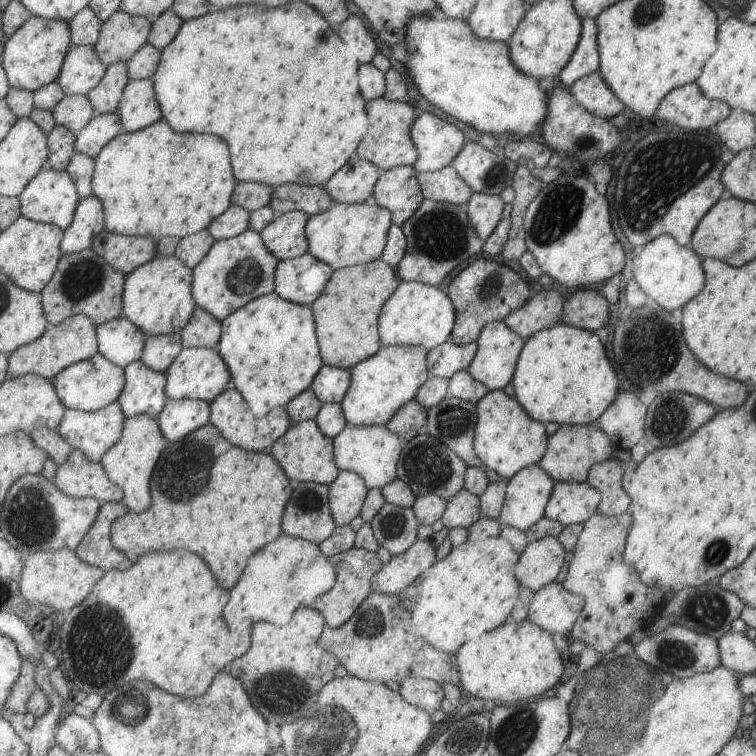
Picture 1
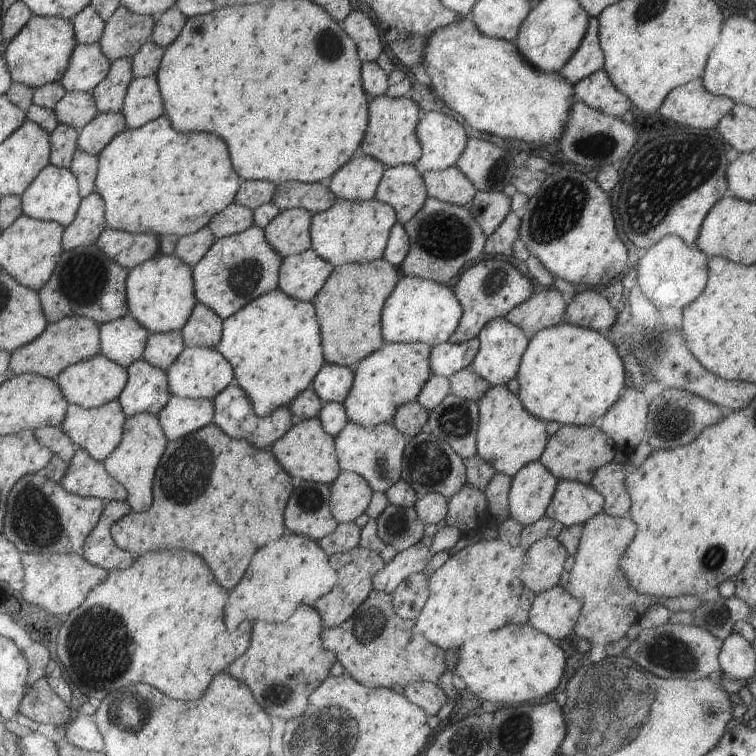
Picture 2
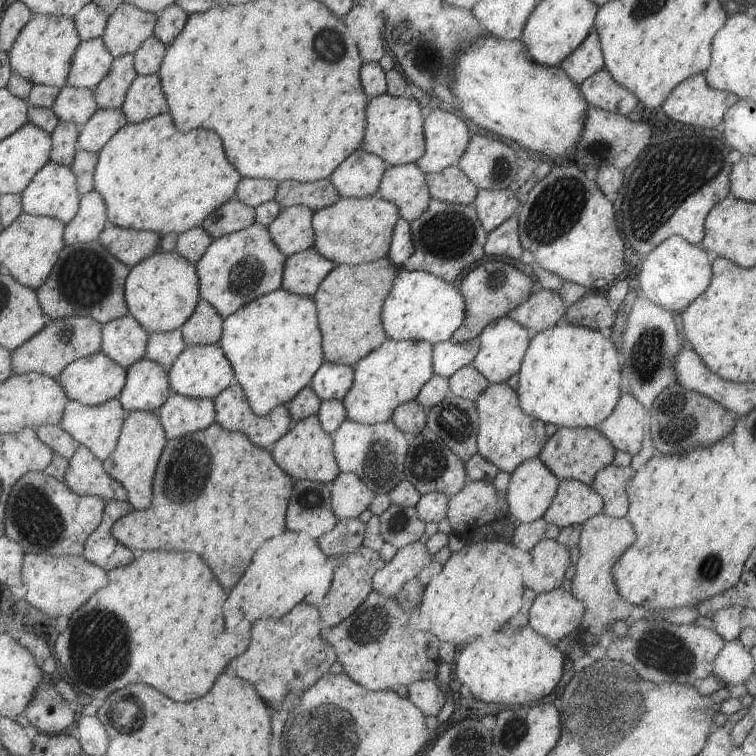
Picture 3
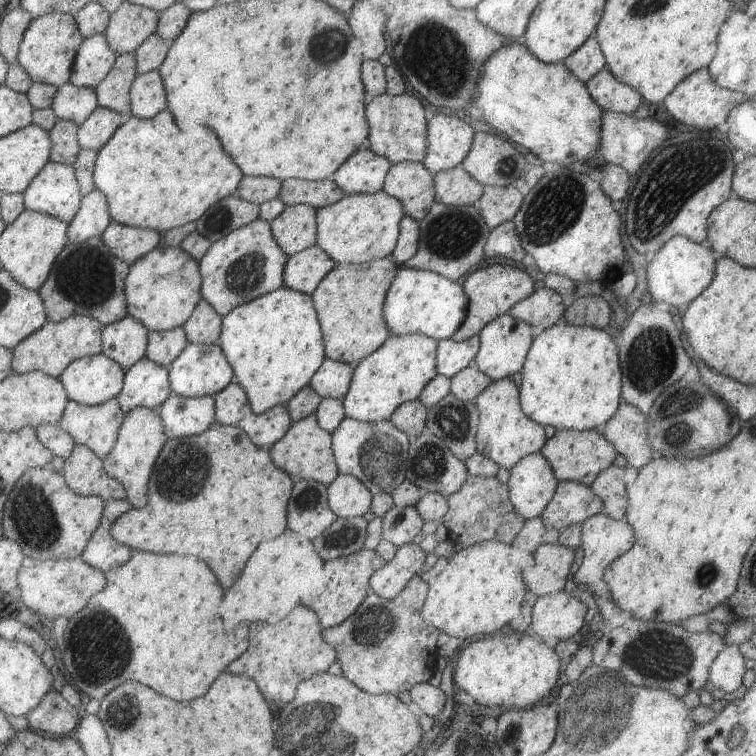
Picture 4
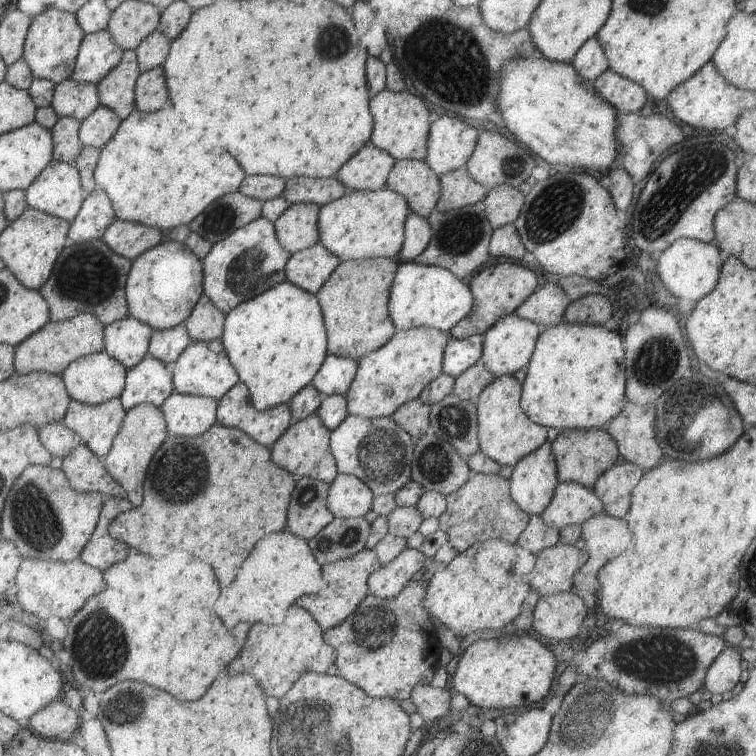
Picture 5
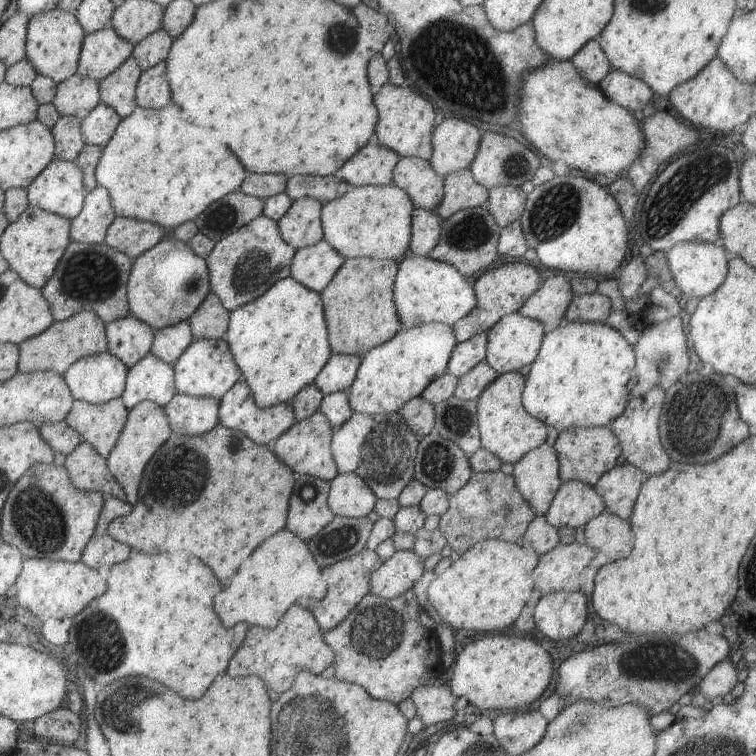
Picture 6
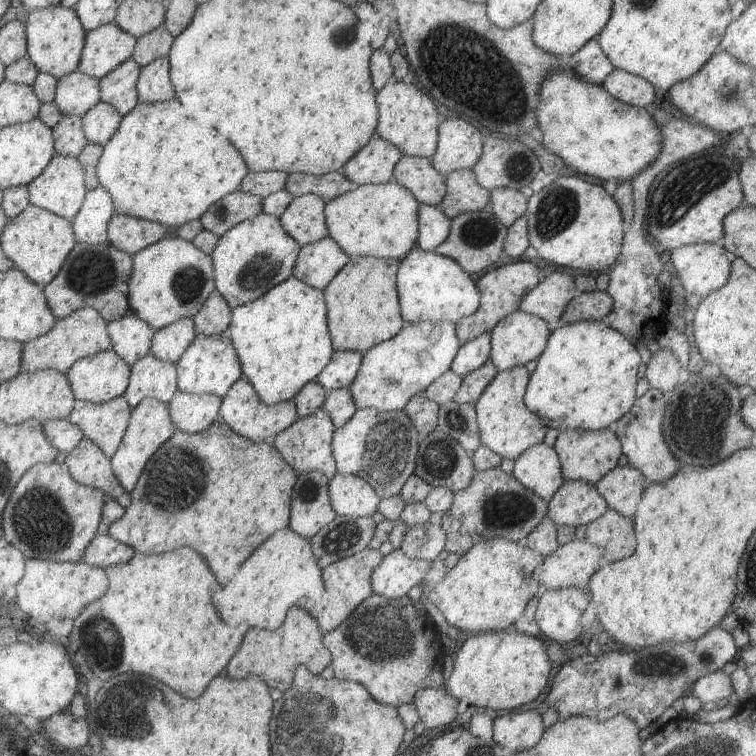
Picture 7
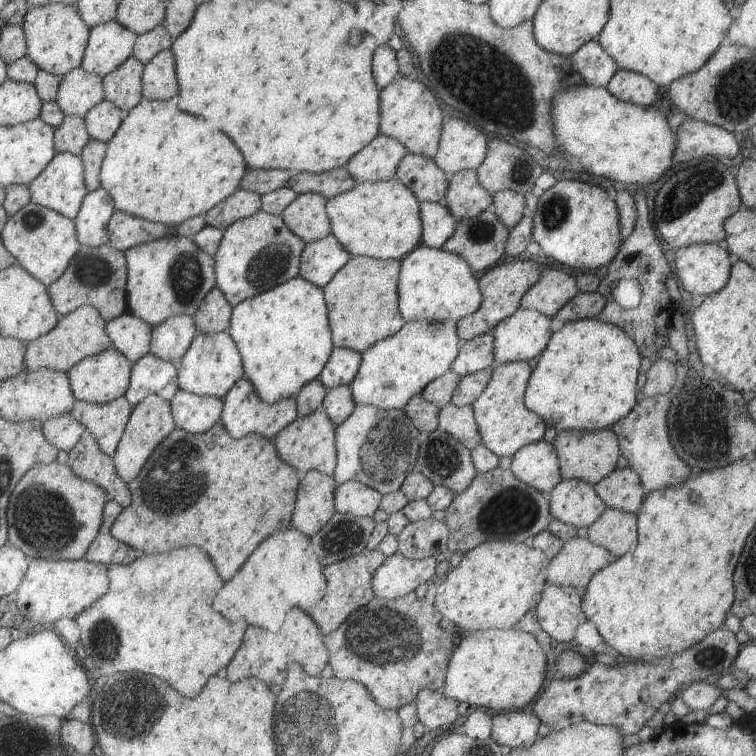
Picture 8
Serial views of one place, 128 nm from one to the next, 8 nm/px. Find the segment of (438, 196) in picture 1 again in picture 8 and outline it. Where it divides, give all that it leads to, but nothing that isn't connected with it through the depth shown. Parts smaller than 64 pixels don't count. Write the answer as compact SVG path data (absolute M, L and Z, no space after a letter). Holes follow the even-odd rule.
M467 169L449 177L442 202L456 220L468 219L485 211L492 204L492 195L477 182L476 169Z

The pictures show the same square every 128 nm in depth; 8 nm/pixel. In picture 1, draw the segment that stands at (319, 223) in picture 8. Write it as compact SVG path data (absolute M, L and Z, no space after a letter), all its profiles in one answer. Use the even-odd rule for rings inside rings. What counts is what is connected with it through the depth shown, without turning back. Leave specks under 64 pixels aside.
M291 211L276 217L260 230L259 236L265 248L277 262L301 256L308 249L304 224L308 214Z

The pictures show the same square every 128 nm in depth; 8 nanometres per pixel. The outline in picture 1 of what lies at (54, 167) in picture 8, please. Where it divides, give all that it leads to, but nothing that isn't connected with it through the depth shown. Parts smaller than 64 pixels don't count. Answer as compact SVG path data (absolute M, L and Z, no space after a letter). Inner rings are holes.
M50 166L42 168L29 179L25 188L16 196L20 202L20 216L40 223L51 223L62 231L69 226L79 202L76 186L65 171L56 171Z

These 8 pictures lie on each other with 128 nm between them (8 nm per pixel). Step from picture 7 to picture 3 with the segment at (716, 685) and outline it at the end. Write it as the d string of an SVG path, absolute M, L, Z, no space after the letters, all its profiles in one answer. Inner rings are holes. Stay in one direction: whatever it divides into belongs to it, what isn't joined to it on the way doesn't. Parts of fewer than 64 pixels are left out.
M736 640L725 641L714 661L712 674L724 686L744 684L753 671L754 661L749 650Z

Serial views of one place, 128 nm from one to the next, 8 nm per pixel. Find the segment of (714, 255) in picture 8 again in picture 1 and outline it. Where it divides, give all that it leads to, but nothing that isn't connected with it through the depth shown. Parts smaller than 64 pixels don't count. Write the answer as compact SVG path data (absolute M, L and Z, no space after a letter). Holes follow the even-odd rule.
M659 235L637 248L632 258L632 278L650 303L671 312L693 298L704 285L700 260L689 246L679 246L669 235Z

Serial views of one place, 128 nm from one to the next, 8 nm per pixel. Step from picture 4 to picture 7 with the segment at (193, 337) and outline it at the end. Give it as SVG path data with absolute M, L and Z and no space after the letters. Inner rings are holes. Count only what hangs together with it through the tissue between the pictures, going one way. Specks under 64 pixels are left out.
M213 289L192 319L196 334L223 336L230 323L230 308L217 290Z

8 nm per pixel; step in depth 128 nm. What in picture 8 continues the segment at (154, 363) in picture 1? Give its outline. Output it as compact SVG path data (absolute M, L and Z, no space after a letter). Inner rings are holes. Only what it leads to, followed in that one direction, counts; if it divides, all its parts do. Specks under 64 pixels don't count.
M177 315L152 327L149 353L164 361L172 362L177 368L183 353L196 335L194 320L189 315Z

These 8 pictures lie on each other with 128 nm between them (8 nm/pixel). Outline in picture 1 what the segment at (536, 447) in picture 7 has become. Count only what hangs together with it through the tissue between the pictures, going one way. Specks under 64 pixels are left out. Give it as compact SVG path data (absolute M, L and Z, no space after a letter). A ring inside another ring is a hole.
M529 465L518 470L507 480L505 498L498 521L501 526L511 526L526 531L544 516L544 506L549 500L554 480L539 465Z

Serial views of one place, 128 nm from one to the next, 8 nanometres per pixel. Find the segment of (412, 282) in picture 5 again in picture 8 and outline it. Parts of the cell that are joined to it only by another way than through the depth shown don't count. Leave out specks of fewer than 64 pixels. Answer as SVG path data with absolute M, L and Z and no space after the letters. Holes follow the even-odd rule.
M418 244L400 259L397 292L399 314L405 322L440 323L463 318L481 304L482 294L472 269L459 255Z

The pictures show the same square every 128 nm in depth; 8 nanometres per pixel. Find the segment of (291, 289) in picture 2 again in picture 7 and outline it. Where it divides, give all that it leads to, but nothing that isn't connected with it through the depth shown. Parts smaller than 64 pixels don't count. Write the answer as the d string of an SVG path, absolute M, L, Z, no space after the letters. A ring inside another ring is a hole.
M327 235L317 242L300 246L292 275L313 288L323 290L348 260L349 257Z

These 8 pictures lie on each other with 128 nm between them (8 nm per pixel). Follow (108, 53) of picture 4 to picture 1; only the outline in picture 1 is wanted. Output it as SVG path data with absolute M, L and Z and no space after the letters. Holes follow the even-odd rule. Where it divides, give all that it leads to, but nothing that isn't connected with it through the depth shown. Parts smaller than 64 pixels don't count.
M92 45L71 46L55 81L65 95L86 95L97 86L106 67L98 59Z

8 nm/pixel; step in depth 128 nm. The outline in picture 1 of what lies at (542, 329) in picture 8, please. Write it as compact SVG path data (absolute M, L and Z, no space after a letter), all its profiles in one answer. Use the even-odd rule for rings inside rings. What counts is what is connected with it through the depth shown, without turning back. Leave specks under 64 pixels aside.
M503 321L486 322L476 340L477 350L467 368L473 380L488 390L511 382L524 340Z

